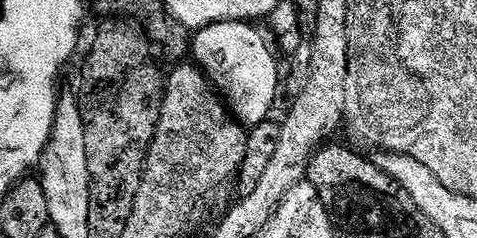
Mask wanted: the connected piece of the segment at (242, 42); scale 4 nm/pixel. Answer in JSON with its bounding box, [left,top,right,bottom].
[192,20,278,126]

